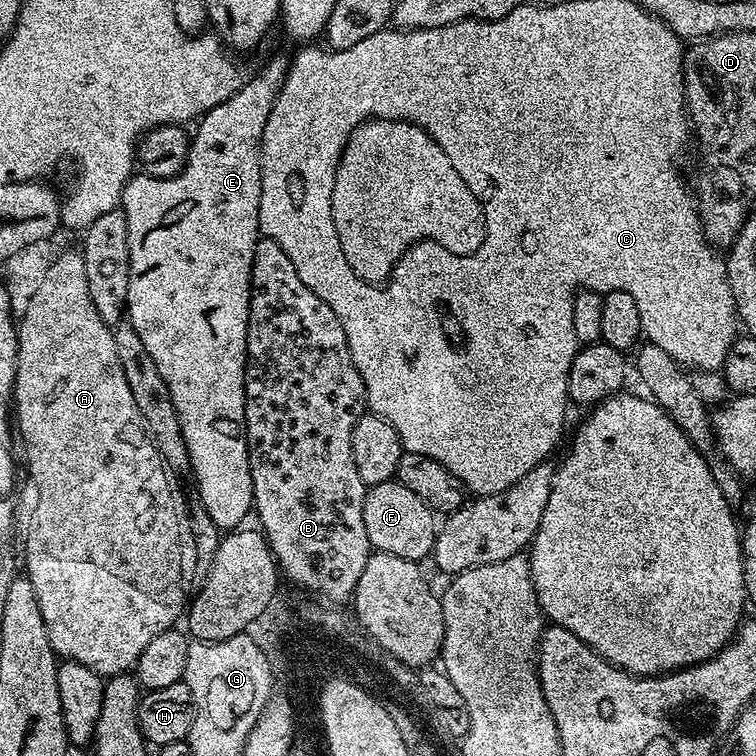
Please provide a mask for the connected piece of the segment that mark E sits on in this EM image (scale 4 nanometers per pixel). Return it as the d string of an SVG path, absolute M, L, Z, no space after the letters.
M276 56L249 84L235 89L230 99L199 117L188 145L188 160L184 169L176 176L154 178L143 174L133 175L124 186L122 211L128 223L128 241L130 242L130 286L128 287L128 303L126 305L127 323L138 330L138 338L146 345L150 358L154 358L154 366L158 366L158 374L162 374L162 382L170 390L170 398L174 402L174 410L180 419L182 438L188 455L190 476L196 479L196 492L200 504L210 514L210 518L221 530L236 530L245 523L244 520L253 511L252 495L254 486L250 478L250 462L248 461L248 435L244 432L244 365L248 363L248 303L252 297L252 259L256 249L256 241L261 239L258 222L258 206L260 205L260 139L266 126L266 118L270 118L270 110L288 77L289 57Z

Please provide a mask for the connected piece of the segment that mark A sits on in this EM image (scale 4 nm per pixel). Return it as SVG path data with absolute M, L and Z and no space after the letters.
M79 251L64 252L60 257L53 259L49 263L46 270L46 278L43 279L42 286L35 291L34 296L30 298L30 304L26 309L26 314L18 320L18 343L16 345L16 391L14 393L14 424L18 429L18 436L24 439L24 456L28 459L28 480L30 485L27 495L27 509L25 511L25 523L22 528L23 541L26 544L25 566L23 571L26 573L28 580L34 586L34 594L38 598L38 610L42 610L42 622L46 622L46 634L50 638L50 646L56 652L57 657L64 660L73 660L74 662L82 662L82 666L86 666L90 670L94 670L102 678L111 678L113 676L123 676L129 670L135 669L136 664L140 660L142 650L146 650L146 646L150 646L150 641L153 638L158 638L158 634L162 634L168 628L176 628L178 622L176 619L181 619L182 613L186 608L186 596L184 600L184 584L186 585L186 576L180 572L180 532L182 536L182 524L176 521L176 504L172 501L172 488L168 485L170 479L169 473L166 471L166 465L160 458L160 452L156 449L156 445L152 442L152 437L148 435L144 420L138 414L138 406L134 406L134 394L130 394L130 386L126 386L126 374L122 374L122 362L118 362L118 349L114 346L114 338L112 337L113 329L106 322L102 322L102 318L98 318L98 310L94 310L94 302L90 298L90 286L86 282L86 262L83 255Z

